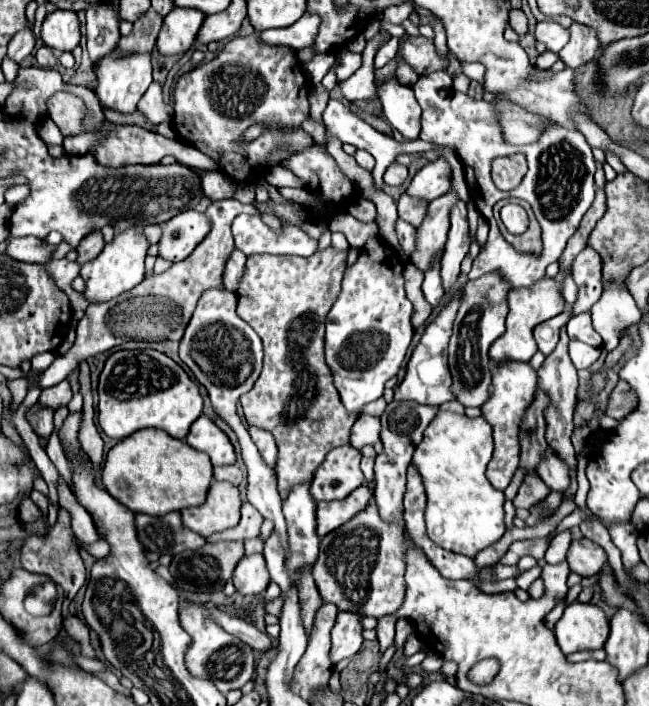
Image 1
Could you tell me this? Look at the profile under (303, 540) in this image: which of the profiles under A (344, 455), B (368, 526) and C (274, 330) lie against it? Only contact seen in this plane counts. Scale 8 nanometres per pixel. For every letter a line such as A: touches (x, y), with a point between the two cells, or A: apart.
A: touches (311, 493)
B: touches (318, 552)
C: touches (295, 484)

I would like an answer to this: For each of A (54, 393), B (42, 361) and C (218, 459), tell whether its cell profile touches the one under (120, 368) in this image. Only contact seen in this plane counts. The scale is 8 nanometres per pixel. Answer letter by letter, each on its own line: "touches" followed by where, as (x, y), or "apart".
A: apart
B: apart
C: touches (192, 424)

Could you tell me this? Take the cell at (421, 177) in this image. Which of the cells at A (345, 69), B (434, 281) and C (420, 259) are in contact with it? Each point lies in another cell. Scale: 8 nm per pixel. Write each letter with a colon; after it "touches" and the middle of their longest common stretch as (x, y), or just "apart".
A: apart
B: apart
C: touches (439, 197)

